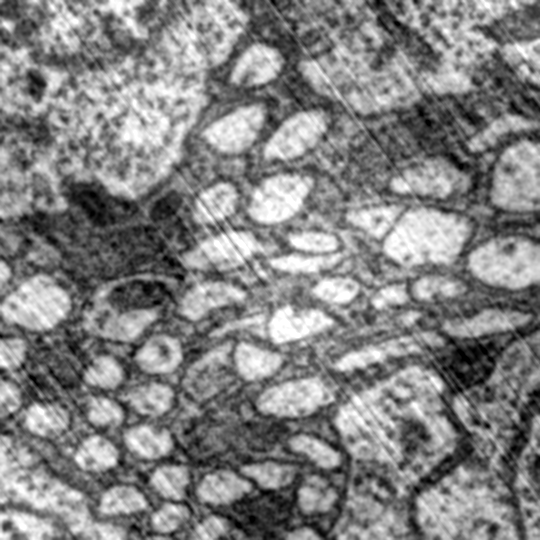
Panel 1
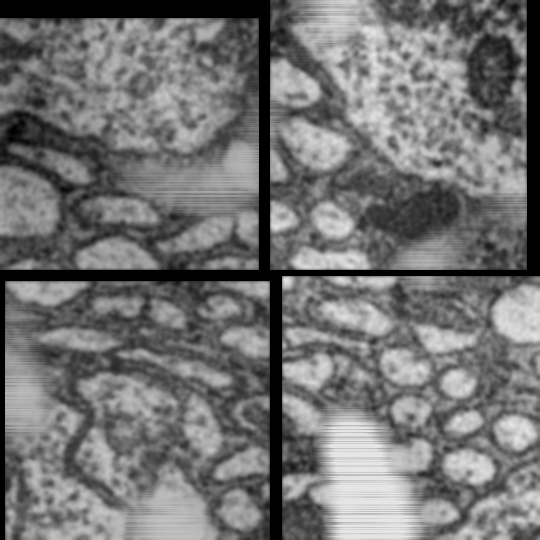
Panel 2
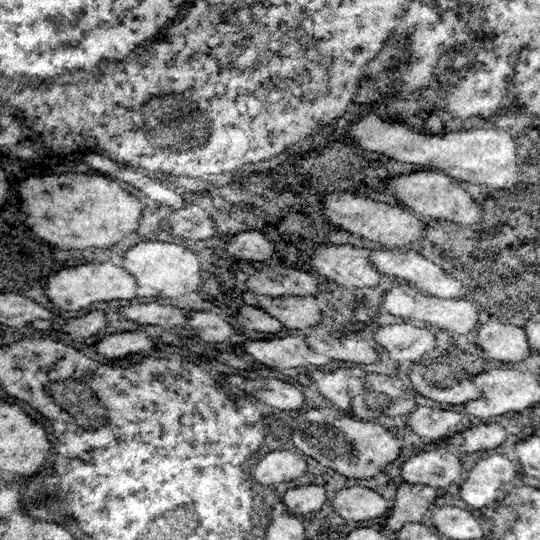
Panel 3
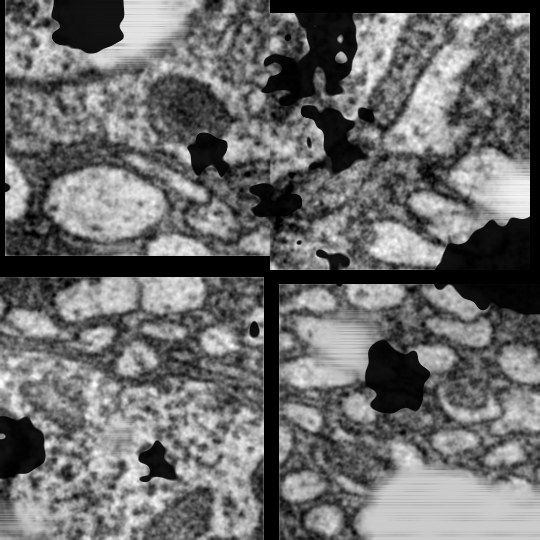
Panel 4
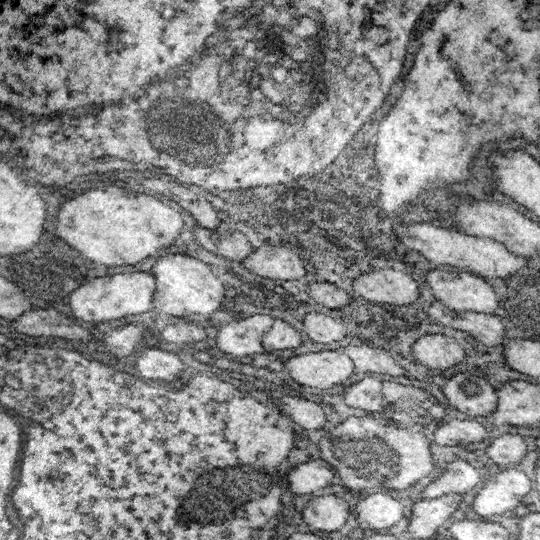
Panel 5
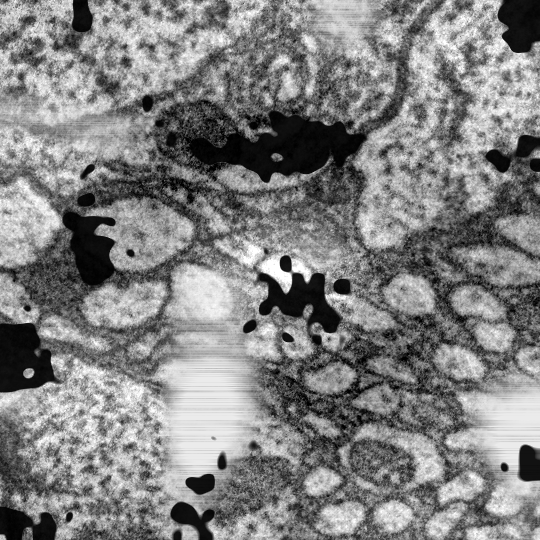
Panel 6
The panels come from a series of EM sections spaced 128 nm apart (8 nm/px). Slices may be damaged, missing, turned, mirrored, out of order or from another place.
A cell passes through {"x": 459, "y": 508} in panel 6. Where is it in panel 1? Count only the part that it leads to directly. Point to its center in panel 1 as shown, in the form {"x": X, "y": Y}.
{"x": 169, "y": 482}

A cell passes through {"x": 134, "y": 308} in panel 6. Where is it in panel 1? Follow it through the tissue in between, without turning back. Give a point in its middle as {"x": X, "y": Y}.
{"x": 512, "y": 264}

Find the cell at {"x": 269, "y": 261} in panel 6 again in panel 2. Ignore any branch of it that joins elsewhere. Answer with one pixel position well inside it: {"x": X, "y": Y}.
{"x": 201, "y": 237}

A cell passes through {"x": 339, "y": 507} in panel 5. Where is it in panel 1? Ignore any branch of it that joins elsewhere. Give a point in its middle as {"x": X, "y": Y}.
{"x": 269, "y": 476}

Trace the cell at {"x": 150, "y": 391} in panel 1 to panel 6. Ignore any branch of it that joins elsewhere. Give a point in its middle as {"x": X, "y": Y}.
{"x": 464, "y": 439}

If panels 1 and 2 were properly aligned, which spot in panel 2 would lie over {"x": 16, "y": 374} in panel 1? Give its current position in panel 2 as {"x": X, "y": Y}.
{"x": 534, "y": 379}

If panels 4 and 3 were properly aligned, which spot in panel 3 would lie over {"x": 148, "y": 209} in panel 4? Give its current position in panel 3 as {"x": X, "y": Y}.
{"x": 143, "y": 224}

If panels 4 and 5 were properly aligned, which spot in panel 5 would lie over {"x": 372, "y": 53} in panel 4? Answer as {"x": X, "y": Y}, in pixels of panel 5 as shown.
{"x": 383, "y": 41}

